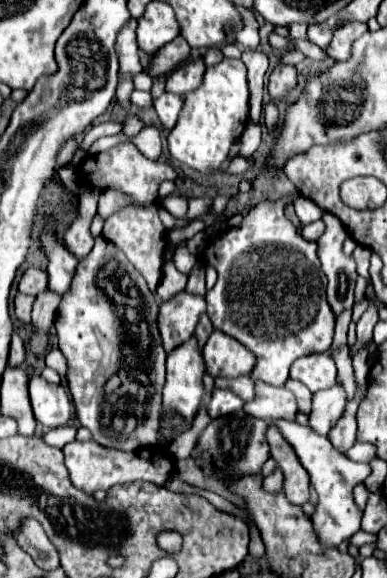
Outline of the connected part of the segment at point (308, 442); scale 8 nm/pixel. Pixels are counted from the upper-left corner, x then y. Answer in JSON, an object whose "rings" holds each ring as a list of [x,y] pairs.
{"rings":[[[276,419],[270,421],[270,425],[278,427],[278,431],[282,433],[282,437],[292,445],[294,453],[298,455],[302,467],[308,471],[310,481],[320,497],[318,507],[312,515],[312,523],[314,523],[314,531],[318,535],[320,545],[324,547],[338,547],[344,539],[352,537],[356,531],[360,531],[360,519],[362,519],[362,511],[356,507],[354,499],[352,499],[352,489],[362,483],[370,473],[370,465],[364,463],[354,463],[348,461],[348,457],[344,453],[340,453],[328,437],[322,437],[318,433],[314,433],[308,425],[300,425],[296,421],[284,421],[284,419]]]}

